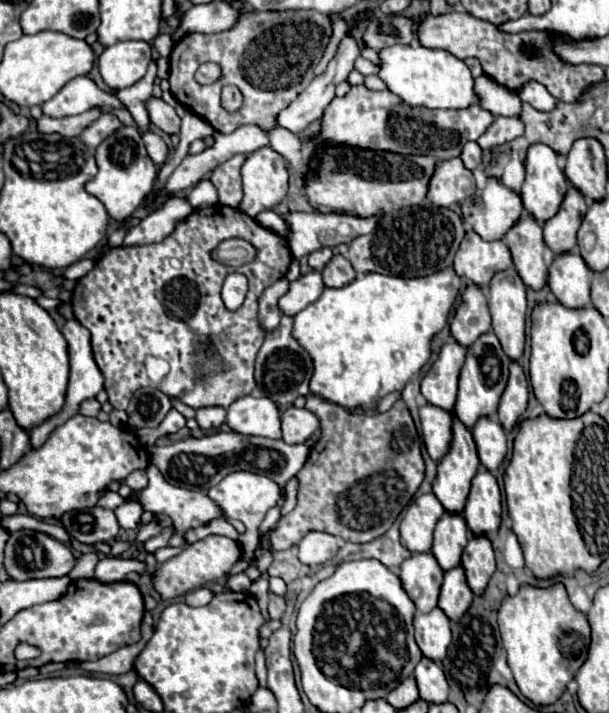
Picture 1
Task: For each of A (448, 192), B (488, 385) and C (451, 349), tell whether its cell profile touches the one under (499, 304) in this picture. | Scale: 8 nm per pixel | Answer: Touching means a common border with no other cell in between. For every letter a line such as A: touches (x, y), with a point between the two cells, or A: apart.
A: apart
B: touches (501, 346)
C: apart

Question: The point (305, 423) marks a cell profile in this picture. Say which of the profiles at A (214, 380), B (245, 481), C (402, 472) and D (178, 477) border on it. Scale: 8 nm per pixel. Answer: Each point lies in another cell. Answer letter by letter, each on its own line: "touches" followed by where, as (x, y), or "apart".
A: apart
B: apart
C: touches (316, 416)
D: touches (293, 443)

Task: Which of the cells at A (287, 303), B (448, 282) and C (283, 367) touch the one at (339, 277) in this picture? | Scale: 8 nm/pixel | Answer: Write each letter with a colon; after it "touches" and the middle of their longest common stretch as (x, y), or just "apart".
A: touches (322, 279)
B: touches (344, 286)
C: apart

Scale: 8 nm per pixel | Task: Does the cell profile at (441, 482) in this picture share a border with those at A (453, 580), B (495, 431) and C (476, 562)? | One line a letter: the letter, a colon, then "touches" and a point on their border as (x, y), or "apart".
A: apart
B: touches (476, 448)
C: apart

